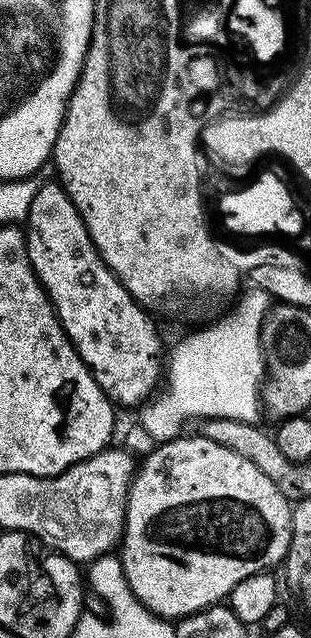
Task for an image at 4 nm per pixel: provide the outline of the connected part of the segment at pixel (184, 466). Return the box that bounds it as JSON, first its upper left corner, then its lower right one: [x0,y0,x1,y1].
[120,433,291,621]

